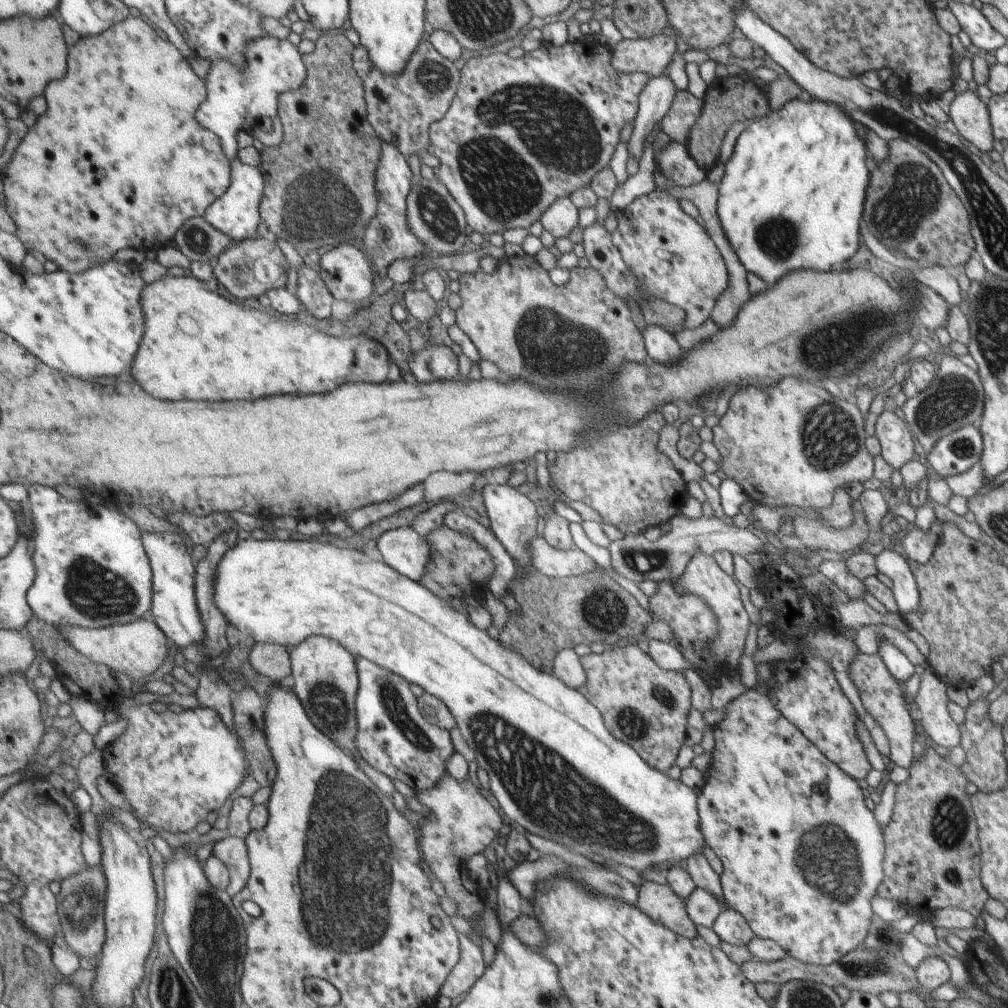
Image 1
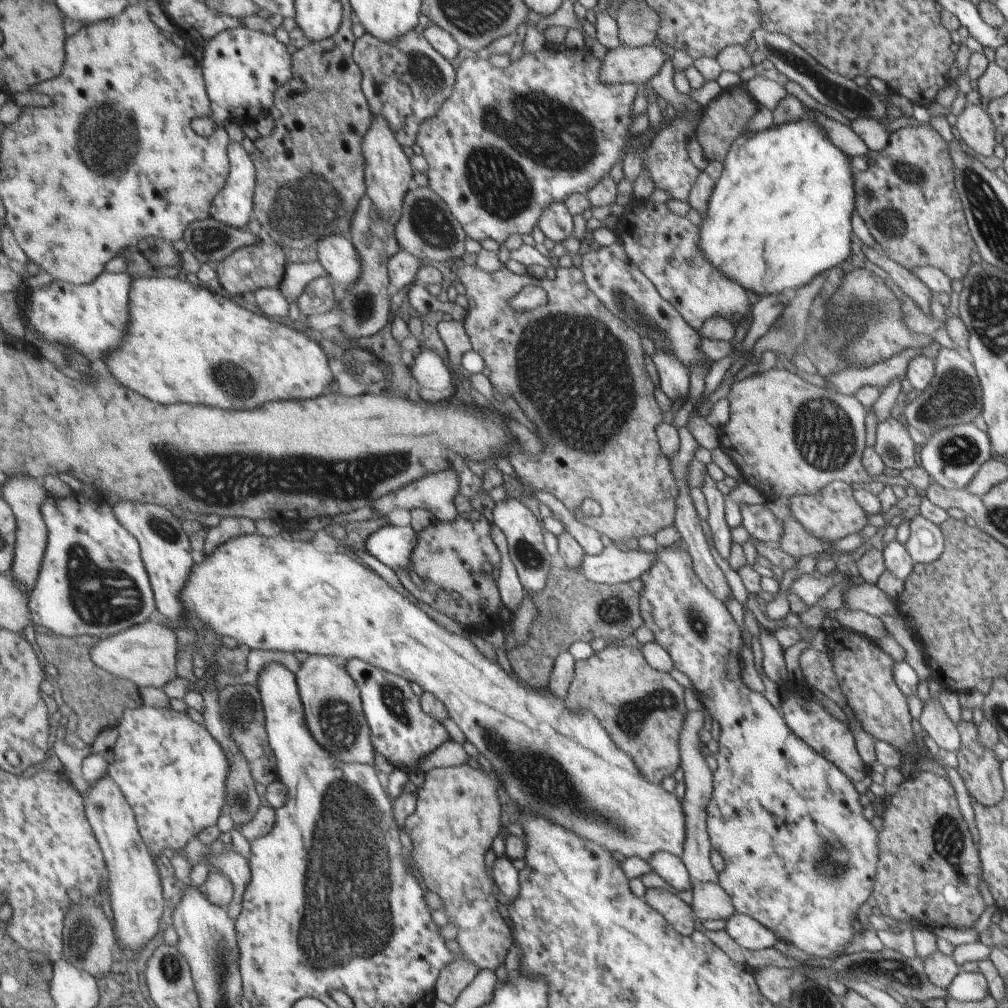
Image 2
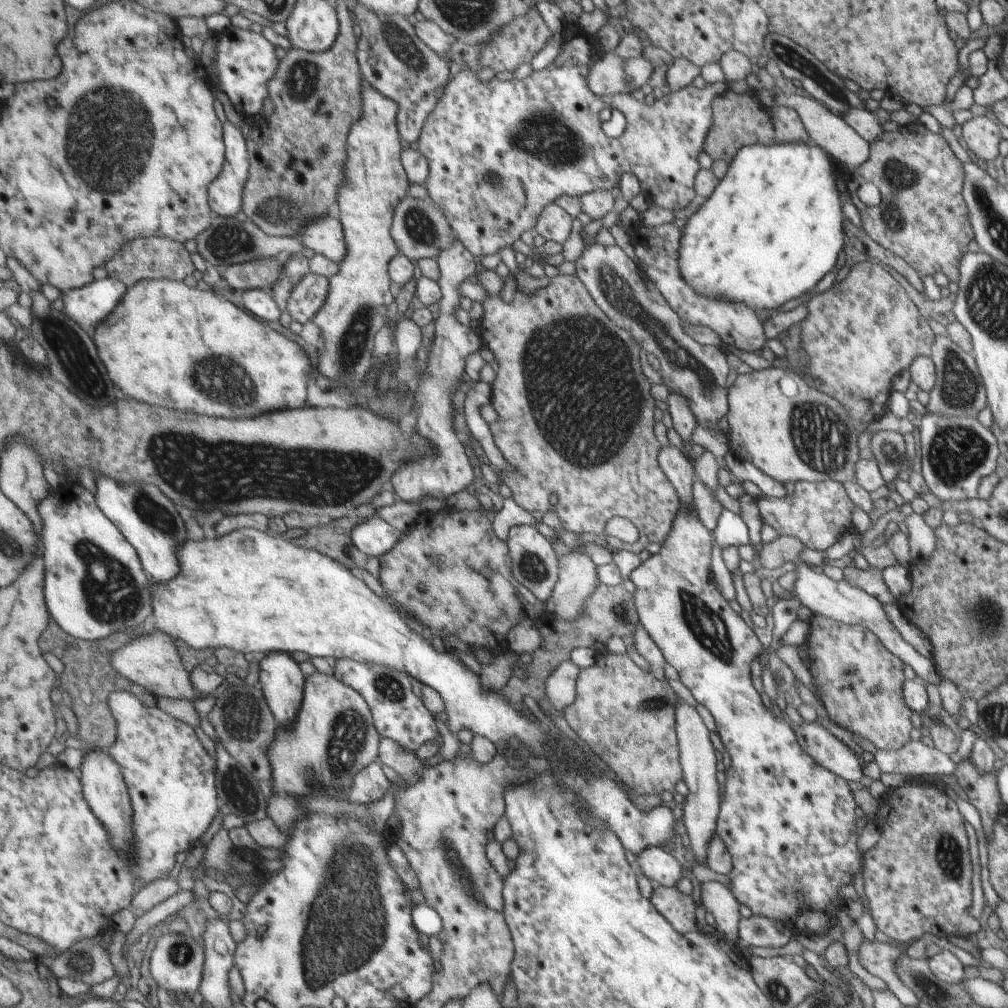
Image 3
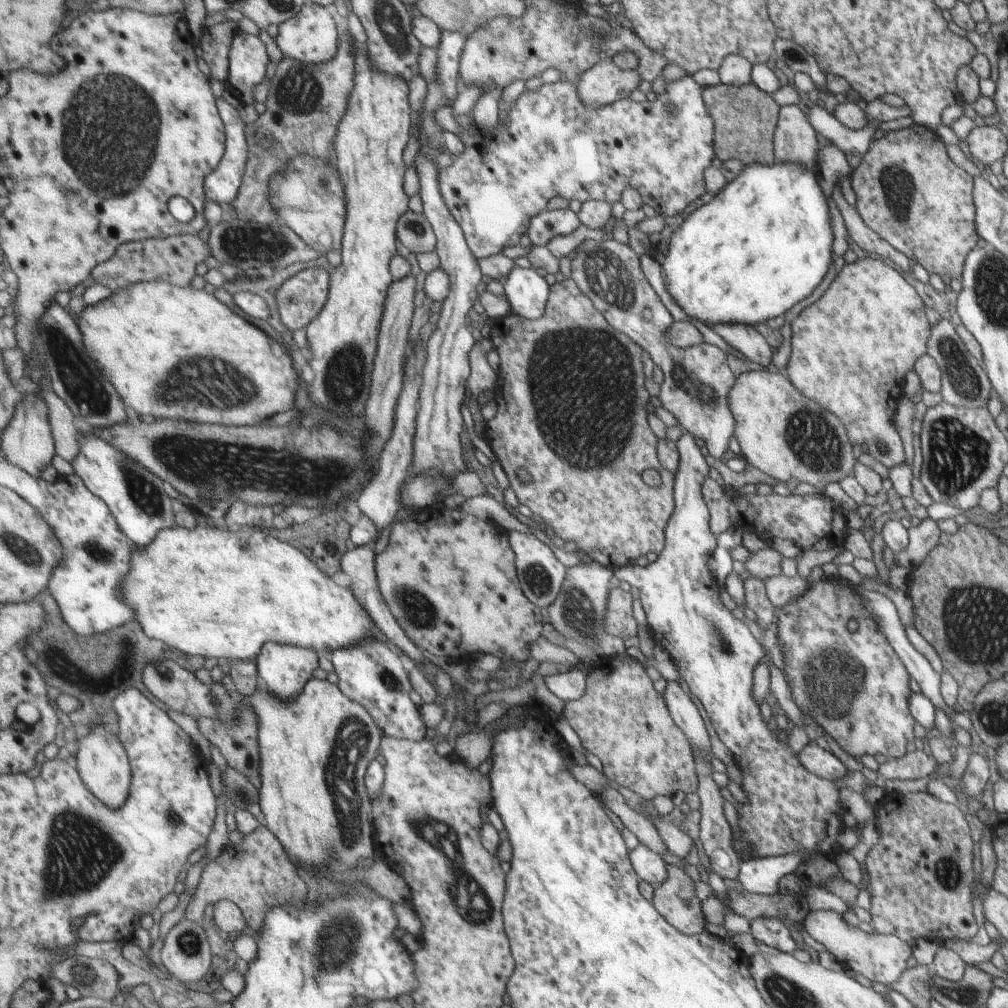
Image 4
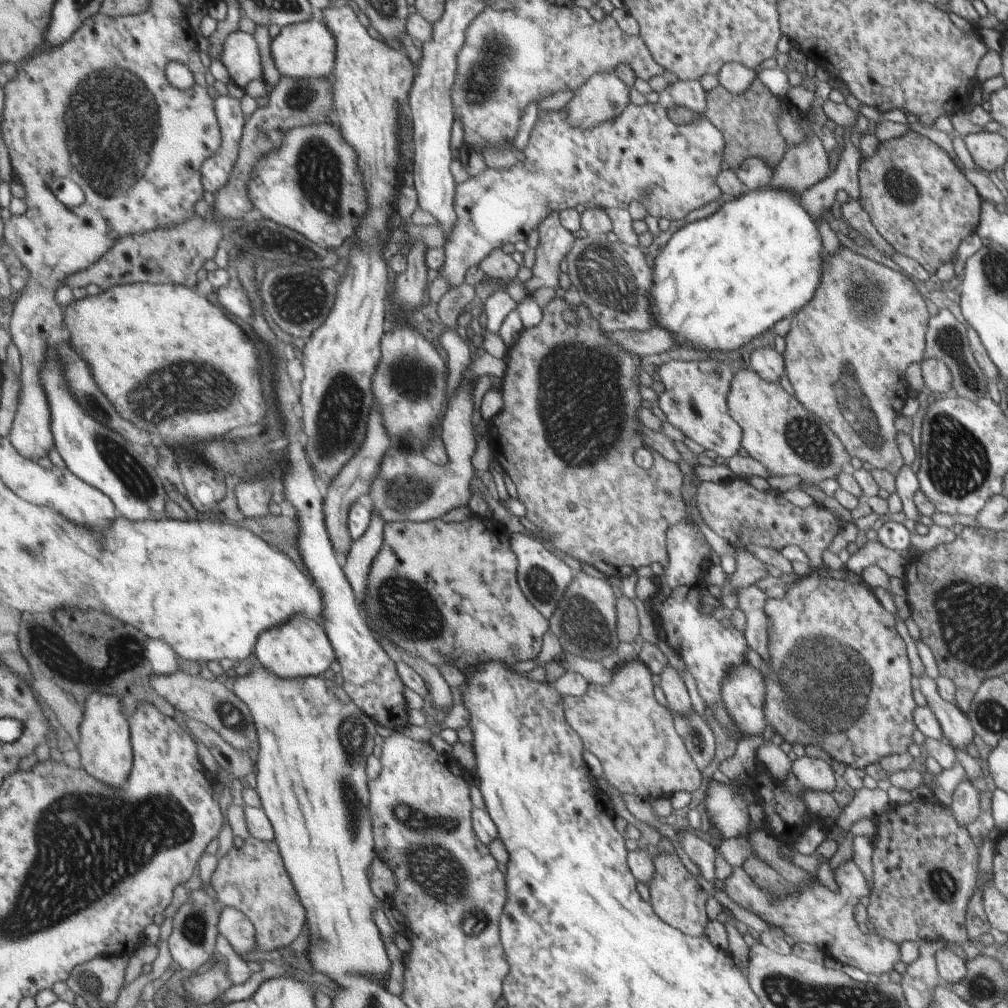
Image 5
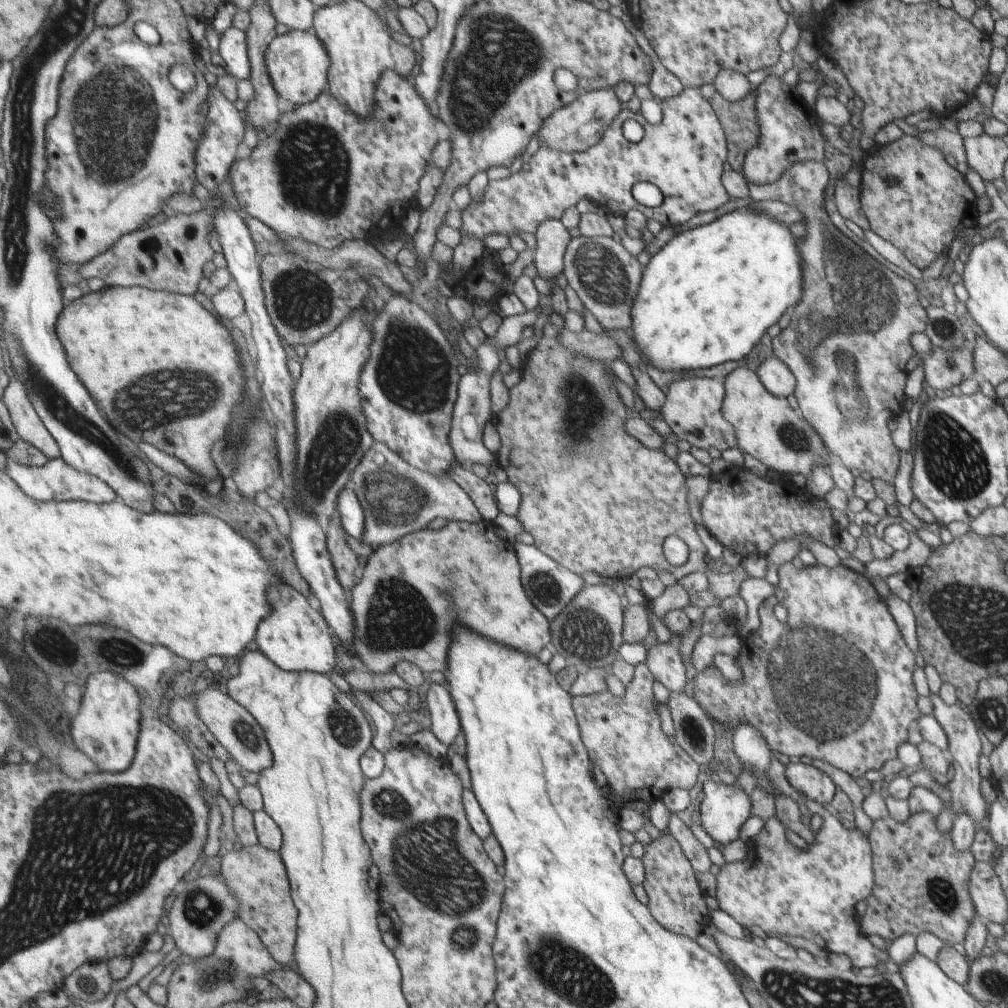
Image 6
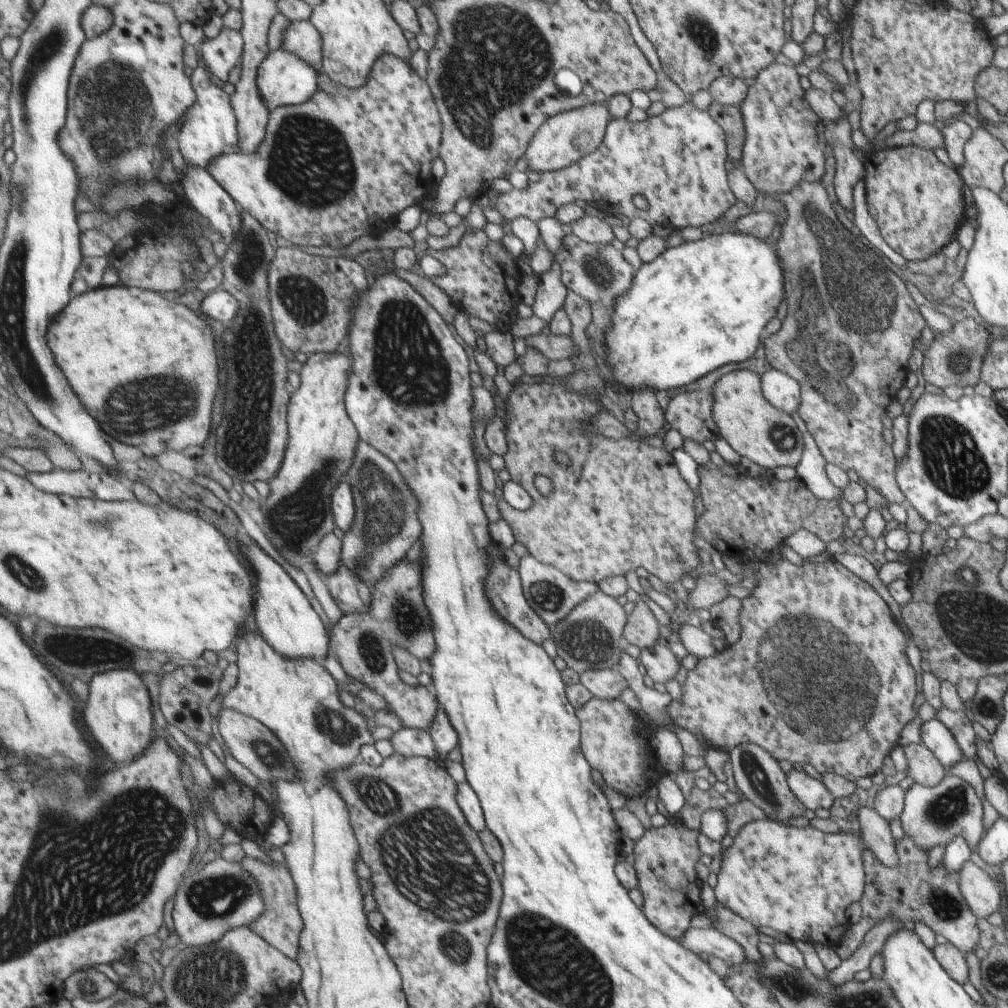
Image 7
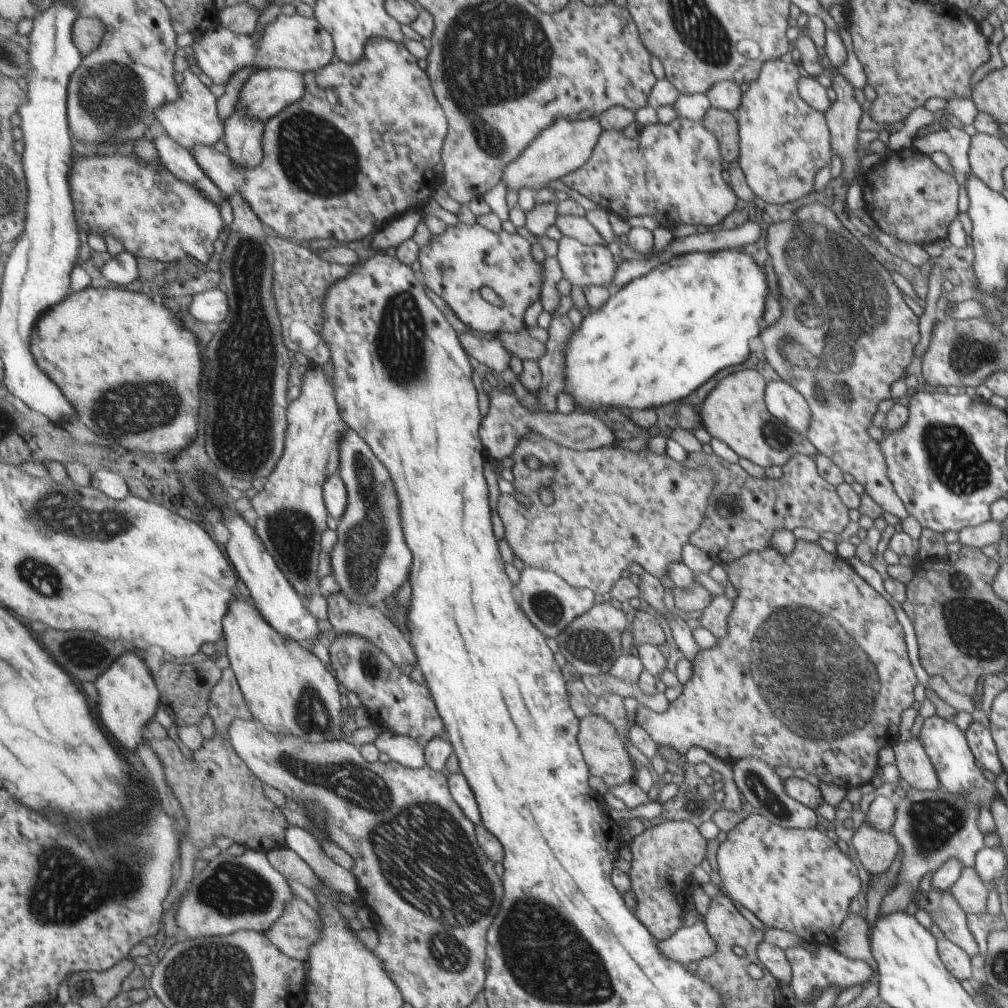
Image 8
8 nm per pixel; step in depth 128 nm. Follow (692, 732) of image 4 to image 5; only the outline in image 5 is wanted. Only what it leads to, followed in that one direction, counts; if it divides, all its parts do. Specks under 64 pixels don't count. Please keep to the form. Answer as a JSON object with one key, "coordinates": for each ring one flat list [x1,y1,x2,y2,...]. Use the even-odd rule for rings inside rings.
{"coordinates":[[665,666,665,670,659,674,661,679,660,690,665,698,665,707,677,716,687,716,693,708,687,694,687,690,683,684,682,676,671,668]]}

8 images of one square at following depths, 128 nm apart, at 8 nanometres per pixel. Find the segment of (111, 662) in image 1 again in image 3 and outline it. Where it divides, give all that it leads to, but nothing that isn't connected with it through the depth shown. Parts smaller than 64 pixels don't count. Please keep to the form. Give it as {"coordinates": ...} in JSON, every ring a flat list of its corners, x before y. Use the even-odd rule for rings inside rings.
{"coordinates":[[159,628,151,632,133,634,131,641,119,648,119,652,113,656,113,669,117,668,121,676,131,680,133,683,142,685,147,691,152,692,156,698,165,696,168,698,183,698,183,700,196,700,201,696,201,692,195,689,192,682,191,673,181,662,179,650,173,641,173,634,163,632]]}

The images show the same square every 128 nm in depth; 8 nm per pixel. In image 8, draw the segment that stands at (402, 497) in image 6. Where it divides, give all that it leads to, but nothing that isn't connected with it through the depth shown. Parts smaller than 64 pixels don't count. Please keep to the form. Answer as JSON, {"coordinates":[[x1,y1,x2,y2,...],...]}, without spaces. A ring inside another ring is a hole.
{"coordinates":[[349,428,340,440,340,459,339,473,346,484,348,502,337,527,338,541,330,554,332,572,349,601,382,607,407,580,411,566,411,554,399,528,397,498,387,470,371,454,367,443]]}

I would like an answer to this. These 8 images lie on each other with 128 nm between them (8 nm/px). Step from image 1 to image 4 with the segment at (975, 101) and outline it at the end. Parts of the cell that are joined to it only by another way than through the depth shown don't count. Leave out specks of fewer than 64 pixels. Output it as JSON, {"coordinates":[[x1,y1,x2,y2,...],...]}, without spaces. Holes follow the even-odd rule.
{"coordinates":[[993,126,975,127,964,138,963,149,973,160,990,166,1007,152,1005,136]]}

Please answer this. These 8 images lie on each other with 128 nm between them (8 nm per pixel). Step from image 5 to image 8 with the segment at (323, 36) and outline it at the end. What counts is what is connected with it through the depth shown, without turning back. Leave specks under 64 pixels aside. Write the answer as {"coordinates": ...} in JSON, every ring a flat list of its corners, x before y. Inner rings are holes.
{"coordinates":[[263,69,253,72,244,82,235,110,249,119,266,124,269,119,283,112,291,103,301,100,305,91,307,91,307,84,303,74,289,69]]}

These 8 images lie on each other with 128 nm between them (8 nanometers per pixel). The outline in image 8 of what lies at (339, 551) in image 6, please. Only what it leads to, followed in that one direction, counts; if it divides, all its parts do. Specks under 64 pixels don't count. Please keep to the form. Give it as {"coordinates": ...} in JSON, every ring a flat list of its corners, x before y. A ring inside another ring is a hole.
{"coordinates":[[343,592,332,596,327,604,329,621,334,629,335,636,355,635,356,637,363,637,367,642,374,644,393,664,416,666,414,652,408,643,408,639,403,638,397,626,389,621,381,606,356,605,349,601]]}

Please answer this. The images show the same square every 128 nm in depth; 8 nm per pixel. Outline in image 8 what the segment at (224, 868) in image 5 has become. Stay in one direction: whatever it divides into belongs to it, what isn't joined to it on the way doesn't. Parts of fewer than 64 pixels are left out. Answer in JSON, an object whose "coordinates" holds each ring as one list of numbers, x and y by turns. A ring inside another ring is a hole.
{"coordinates":[[296,896,284,915,265,934,286,954,309,960,310,948,322,938,322,916,305,900]]}

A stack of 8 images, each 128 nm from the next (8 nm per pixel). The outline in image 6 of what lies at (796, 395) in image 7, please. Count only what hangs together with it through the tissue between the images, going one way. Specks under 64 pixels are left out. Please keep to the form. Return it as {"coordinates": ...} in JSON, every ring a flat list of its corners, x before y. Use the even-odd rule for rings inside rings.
{"coordinates":[[766,358,759,364,756,372,757,377,763,382,764,388,773,396,786,399,789,394,793,394,794,377,785,364,777,358]]}

